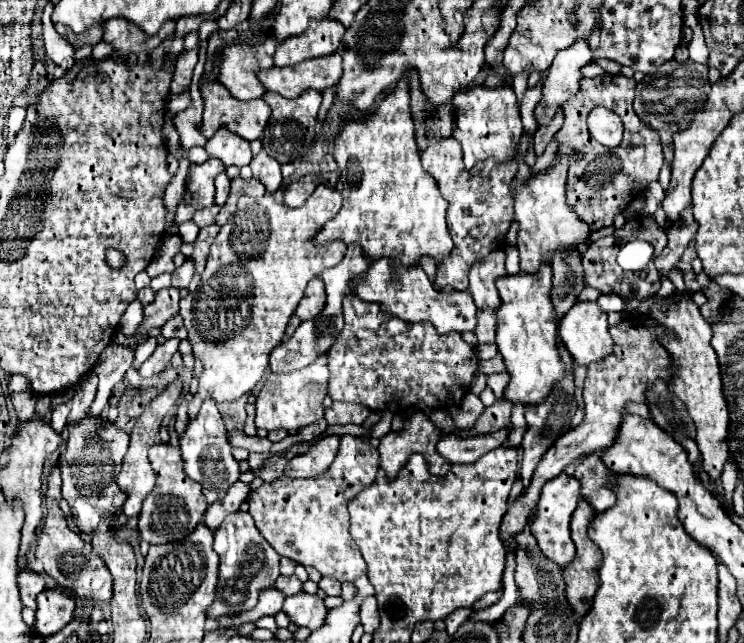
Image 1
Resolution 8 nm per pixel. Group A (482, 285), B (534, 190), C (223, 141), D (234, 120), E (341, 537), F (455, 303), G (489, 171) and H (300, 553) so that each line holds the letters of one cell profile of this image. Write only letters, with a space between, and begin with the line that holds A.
A
B
C
D
E H
F
G

